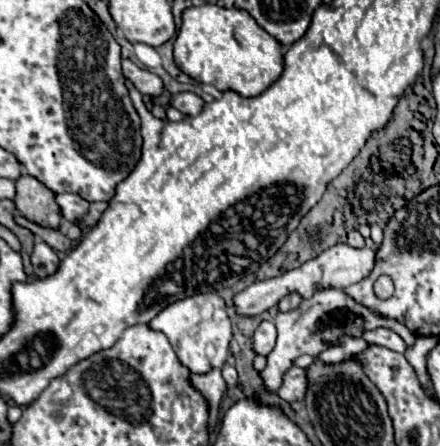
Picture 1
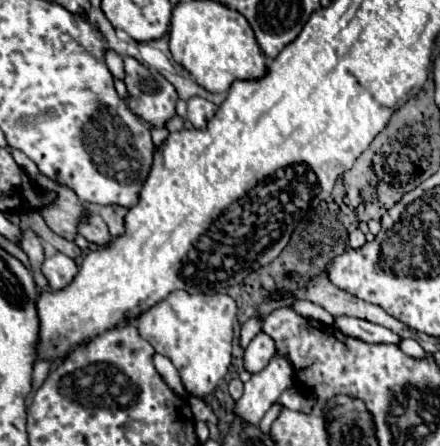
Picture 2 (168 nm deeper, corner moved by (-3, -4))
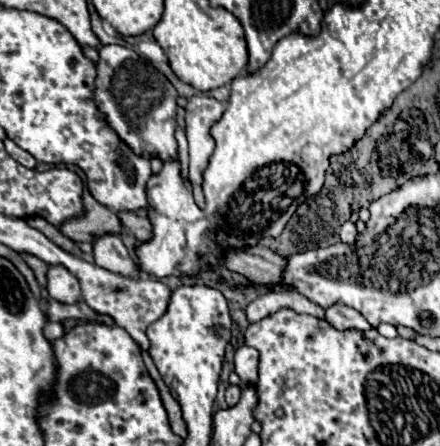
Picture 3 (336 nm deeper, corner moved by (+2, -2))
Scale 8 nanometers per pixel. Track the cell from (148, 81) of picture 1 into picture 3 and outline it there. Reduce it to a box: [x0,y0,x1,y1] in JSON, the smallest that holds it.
[94,46,178,160]

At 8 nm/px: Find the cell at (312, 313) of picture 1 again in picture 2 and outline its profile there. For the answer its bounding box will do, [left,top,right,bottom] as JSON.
[233,356,293,426]

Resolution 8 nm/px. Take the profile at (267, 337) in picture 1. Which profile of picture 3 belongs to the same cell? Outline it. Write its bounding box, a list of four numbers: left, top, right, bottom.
[234,346,258,384]

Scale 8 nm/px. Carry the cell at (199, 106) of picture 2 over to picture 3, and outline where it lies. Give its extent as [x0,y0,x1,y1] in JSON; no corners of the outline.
[186,96,224,208]

